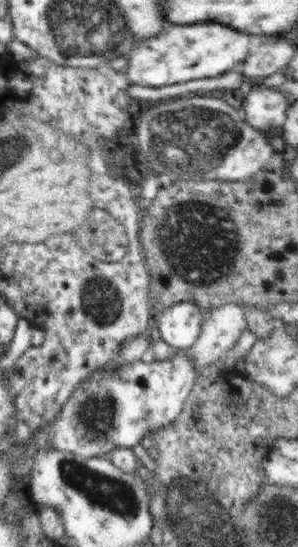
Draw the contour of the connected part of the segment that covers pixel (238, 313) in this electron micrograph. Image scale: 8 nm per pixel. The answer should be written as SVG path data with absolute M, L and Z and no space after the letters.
M238 302L209 310L196 342L189 348L197 372L211 367L237 343L247 328L244 305Z

